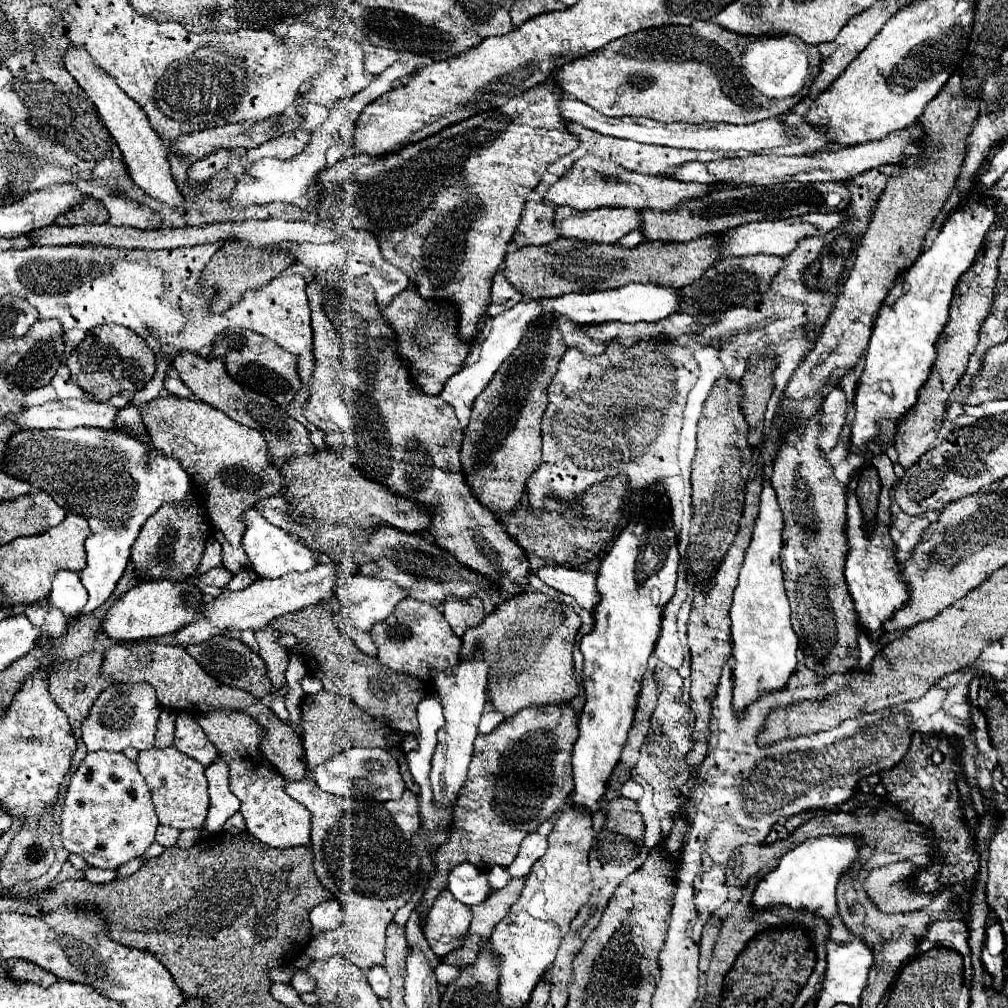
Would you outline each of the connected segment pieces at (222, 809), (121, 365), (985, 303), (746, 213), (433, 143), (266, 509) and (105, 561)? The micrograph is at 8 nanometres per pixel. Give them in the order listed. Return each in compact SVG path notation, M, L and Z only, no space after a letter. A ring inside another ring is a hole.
M215 761L205 769L205 777L209 781L209 813L203 821L201 831L211 835L223 829L223 823L239 811L239 799L229 791L229 767L223 761Z
M119 325L95 327L71 351L65 363L71 371L71 381L83 391L93 393L97 401L107 401L119 391L139 391L153 379L155 373L155 353L139 335Z
M1005 217L1001 223L995 223L991 231L987 233L983 247L979 249L979 255L975 257L975 263L961 275L953 301L949 307L949 321L947 327L943 329L943 335L939 335L937 343L937 355L935 363L931 367L931 375L927 377L927 383L923 383L923 391L919 391L919 403L907 411L907 419L899 423L899 431L895 431L895 449L899 453L899 465L903 469L911 467L925 451L931 449L937 431L941 427L943 415L945 415L945 401L949 393L955 389L959 377L963 375L969 355L973 353L973 347L977 345L977 335L981 321L985 319L991 301L993 301L993 289L995 289L995 279L997 279L997 259L1001 253L1001 243L1005 239Z
M779 183L771 187L731 187L713 191L709 197L689 201L675 211L645 211L639 231L645 241L683 243L703 235L723 233L725 229L751 221L785 219L805 213L839 213L849 205L849 193L843 183Z
M549 83L549 85L537 85L537 87L531 87L529 91L509 99L503 107L497 107L497 109L491 109L491 111L485 111L485 113L479 113L467 121L461 121L461 123L455 123L451 127L447 127L445 131L441 131L439 135L433 135L425 141L419 141L415 145L409 145L405 149L401 149L399 153L389 153L385 157L367 157L367 155L347 155L345 159L337 161L335 167L331 169L325 169L319 173L319 183L317 187L321 189L321 197L319 197L319 213L323 217L331 217L335 221L351 221L353 227L357 229L365 229L365 231L371 231L377 239L379 239L379 247L381 247L381 255L395 267L399 267L407 277L409 281L413 283L413 287L419 291L419 295L423 299L447 299L453 303L453 307L457 309L457 315L459 315L459 323L457 323L457 335L463 343L469 343L473 345L475 337L481 333L481 319L487 315L487 307L489 307L489 301L491 301L491 283L493 283L493 277L495 273L501 269L503 261L505 261L505 255L507 255L507 243L511 241L511 235L519 223L519 217L521 217L521 211L523 211L523 205L527 201L527 195L537 187L537 183L541 181L545 169L555 163L559 157L571 153L579 141L567 133L565 129L565 121L559 117L559 111L557 111L557 101L559 97L563 97L563 93L559 91L559 87L555 83Z
M271 495L271 499L263 499L259 507L255 507L257 513L261 513L269 523L279 525L285 529L285 509L287 509L287 499L283 495Z
M87 427L15 433L7 441L3 471L35 489L45 489L67 513L83 515L89 521L93 535L85 541L87 567L79 573L89 601L81 613L95 611L113 595L143 523L163 503L189 507L193 495L193 481L175 459L121 433L105 435L101 429Z

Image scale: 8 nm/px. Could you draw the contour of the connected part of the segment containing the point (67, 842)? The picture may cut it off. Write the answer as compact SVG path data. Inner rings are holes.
M109 751L87 753L87 757L81 761L79 769L75 771L67 787L61 819L63 819L61 821L63 845L71 853L79 853L89 865L99 869L117 869L119 865L139 857L155 841L155 829L159 825L145 779L139 771L135 771L135 761L127 759L125 753L109 753Z

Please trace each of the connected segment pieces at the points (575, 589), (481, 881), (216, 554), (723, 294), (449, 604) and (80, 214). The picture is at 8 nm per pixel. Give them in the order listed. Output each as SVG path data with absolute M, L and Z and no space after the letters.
M545 565L537 571L537 577L545 581L549 587L569 595L587 611L593 611L597 601L595 589L595 573L583 573L573 567L559 567L559 565Z
M461 863L451 869L447 889L453 893L453 897L457 901L461 901L469 907L483 903L491 891L487 875L471 863Z
M213 537L206 541L205 553L202 557L197 574L203 574L204 571L208 571L213 566L217 567L221 564L222 559L222 547L220 543Z
M771 255L719 259L711 269L707 269L701 275L701 279L679 289L679 295L683 295L681 313L687 313L687 315L719 315L731 307L751 303L753 299L759 299L767 291L771 279L777 275L777 271L781 267L783 267L783 259L771 257Z
M449 597L443 603L443 615L457 637L463 637L465 631L471 627L479 627L479 623L483 623L485 617L483 603L479 597L473 597L469 601L459 601L455 597Z
M87 197L79 207L59 215L59 219L55 219L57 225L87 225L87 223L107 223L109 221L109 215L107 215L107 209L97 203L97 199L93 197Z

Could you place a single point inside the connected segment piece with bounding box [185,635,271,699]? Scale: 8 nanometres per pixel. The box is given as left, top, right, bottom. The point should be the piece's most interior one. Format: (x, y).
(228, 660)

